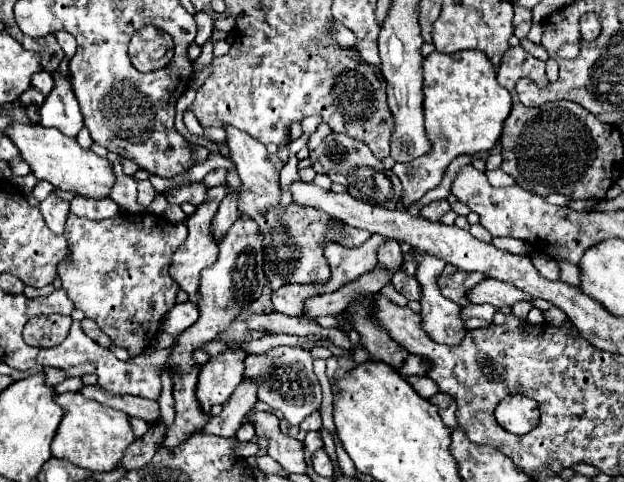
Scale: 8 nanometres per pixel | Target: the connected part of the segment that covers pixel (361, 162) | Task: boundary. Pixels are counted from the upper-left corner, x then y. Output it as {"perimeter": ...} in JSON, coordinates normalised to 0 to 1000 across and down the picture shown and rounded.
{"perimeter":[[[542,276],[522,280],[519,293],[503,313],[497,313],[497,334],[506,359],[522,359],[532,376],[545,380],[551,380],[551,367],[571,346],[596,346],[603,355],[615,355],[612,338],[596,326],[590,301]]]}

